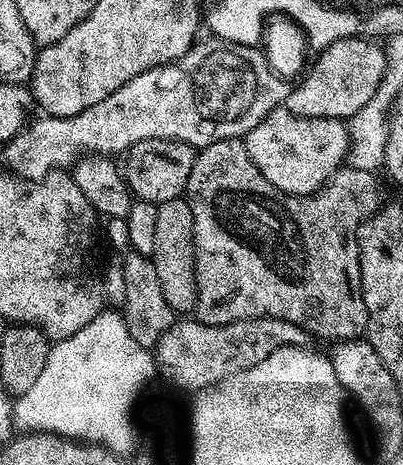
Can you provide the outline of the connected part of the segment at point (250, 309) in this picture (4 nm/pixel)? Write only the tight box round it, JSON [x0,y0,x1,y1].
[186,138,381,339]

